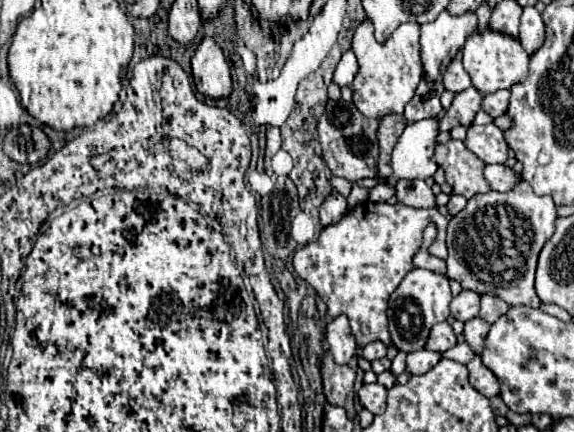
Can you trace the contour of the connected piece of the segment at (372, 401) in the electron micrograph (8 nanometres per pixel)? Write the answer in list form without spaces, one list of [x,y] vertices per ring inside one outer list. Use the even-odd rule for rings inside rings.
[[[364,383],[358,391],[360,403],[374,415],[382,413],[386,409],[386,387],[382,387],[380,383]]]

